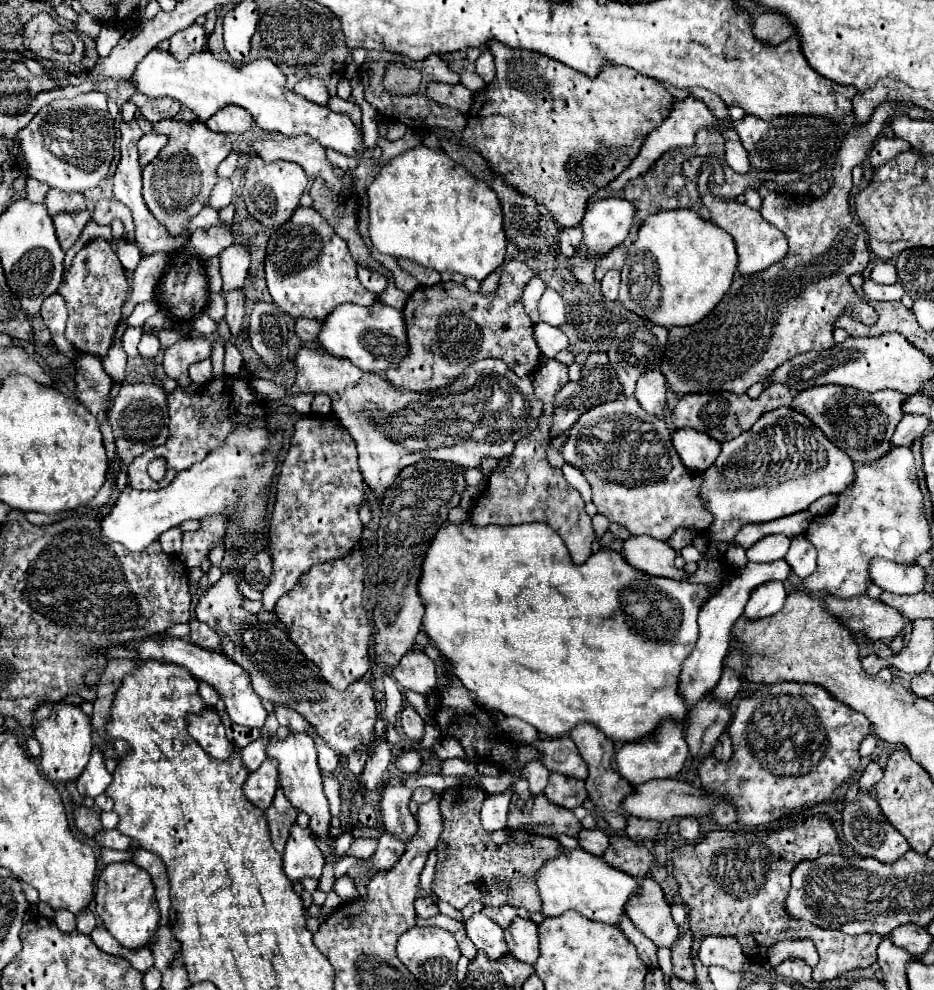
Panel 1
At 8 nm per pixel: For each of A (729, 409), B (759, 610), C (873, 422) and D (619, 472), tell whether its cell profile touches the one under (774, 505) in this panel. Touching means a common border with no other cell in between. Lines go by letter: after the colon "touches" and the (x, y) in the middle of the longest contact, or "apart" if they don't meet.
A: touches (755, 422)
B: apart
C: touches (824, 434)
D: touches (705, 504)

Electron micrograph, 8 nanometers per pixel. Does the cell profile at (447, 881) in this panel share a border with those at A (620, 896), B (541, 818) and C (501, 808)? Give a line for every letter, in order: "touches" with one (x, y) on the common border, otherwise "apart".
A: touches (536, 877)
B: touches (535, 832)
C: touches (481, 822)

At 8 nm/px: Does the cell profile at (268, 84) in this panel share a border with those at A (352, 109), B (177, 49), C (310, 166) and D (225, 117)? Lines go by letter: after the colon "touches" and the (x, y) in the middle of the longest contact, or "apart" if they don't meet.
A: touches (345, 115)
B: touches (186, 57)
C: touches (295, 136)
D: touches (233, 105)

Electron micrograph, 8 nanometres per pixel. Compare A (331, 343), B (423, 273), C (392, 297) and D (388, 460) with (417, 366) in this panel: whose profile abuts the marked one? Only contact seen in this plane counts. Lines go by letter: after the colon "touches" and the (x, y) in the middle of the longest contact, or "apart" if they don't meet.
A: touches (407, 343)
B: touches (430, 285)
C: touches (405, 303)
D: touches (467, 367)

